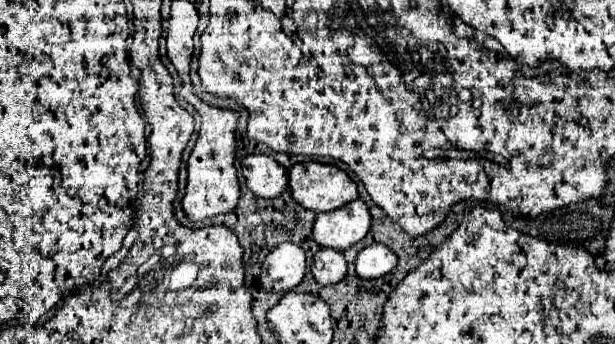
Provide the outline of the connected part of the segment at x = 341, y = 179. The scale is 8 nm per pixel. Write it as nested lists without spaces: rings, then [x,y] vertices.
[[[304,161],[296,163],[288,169],[288,189],[292,193],[292,199],[298,201],[304,209],[310,209],[314,213],[326,213],[334,211],[358,197],[356,183],[336,165],[326,165],[318,161]]]

